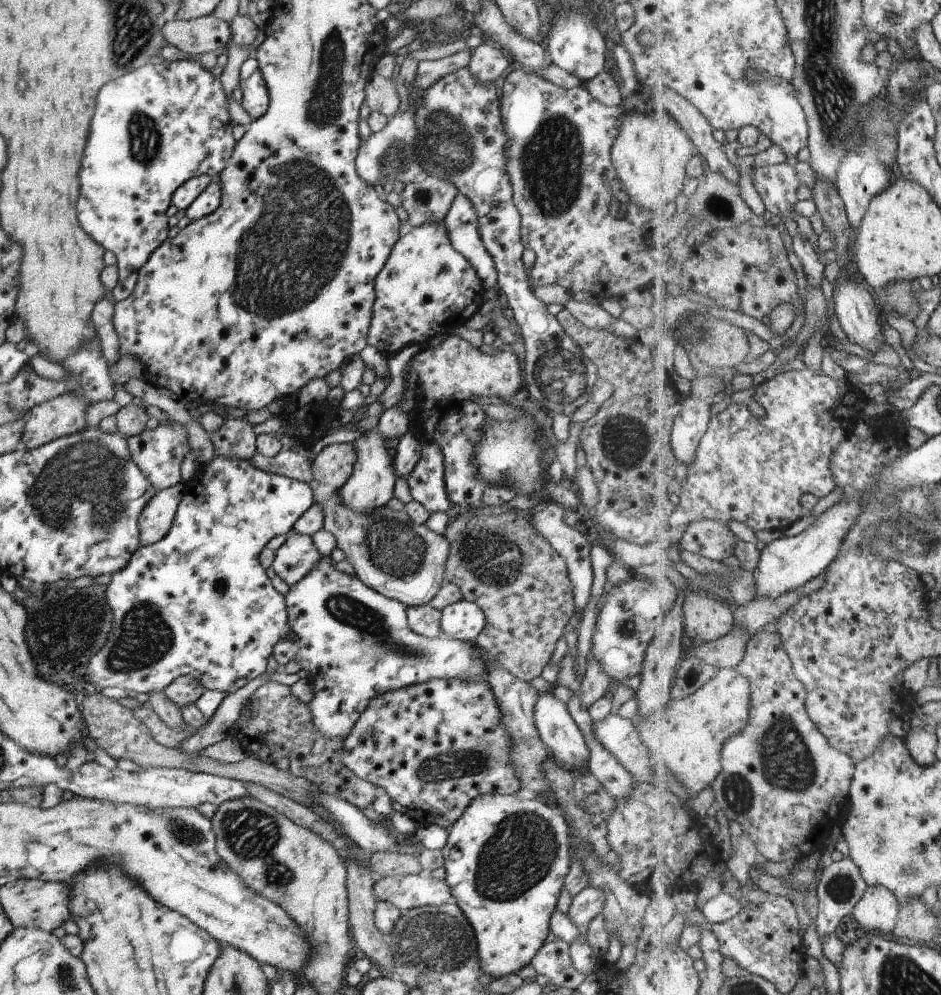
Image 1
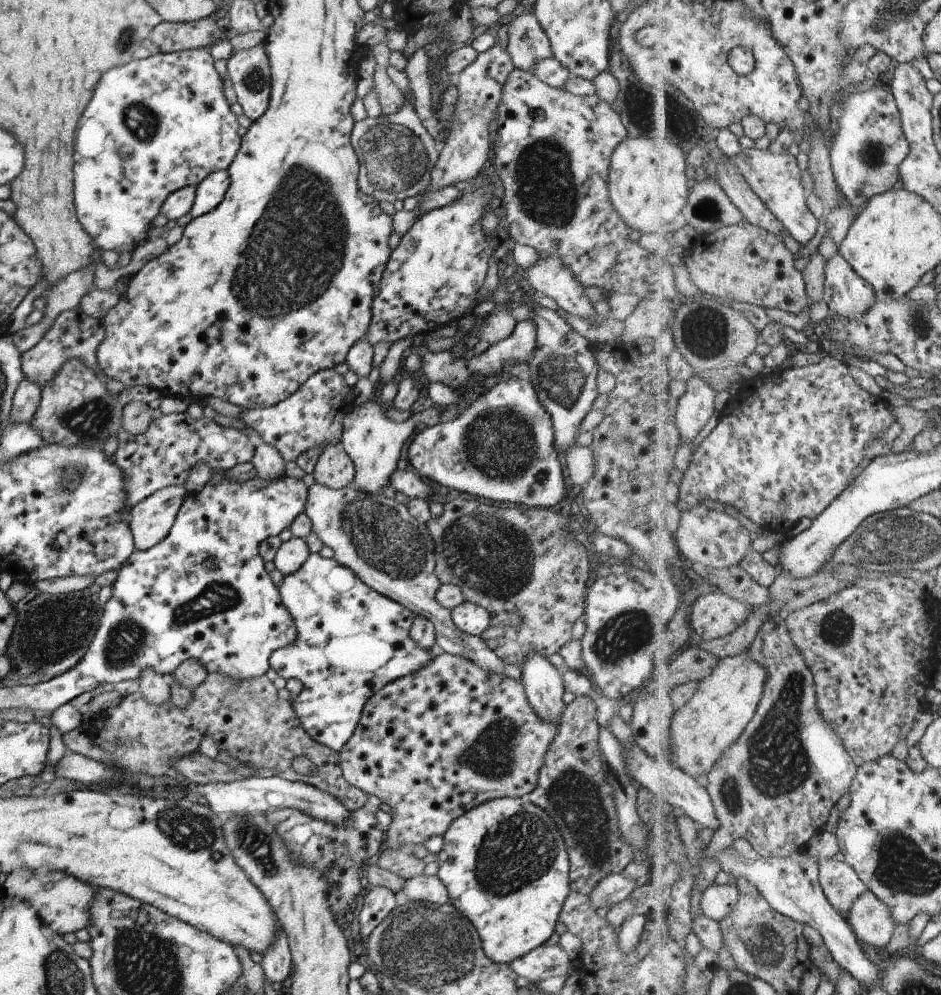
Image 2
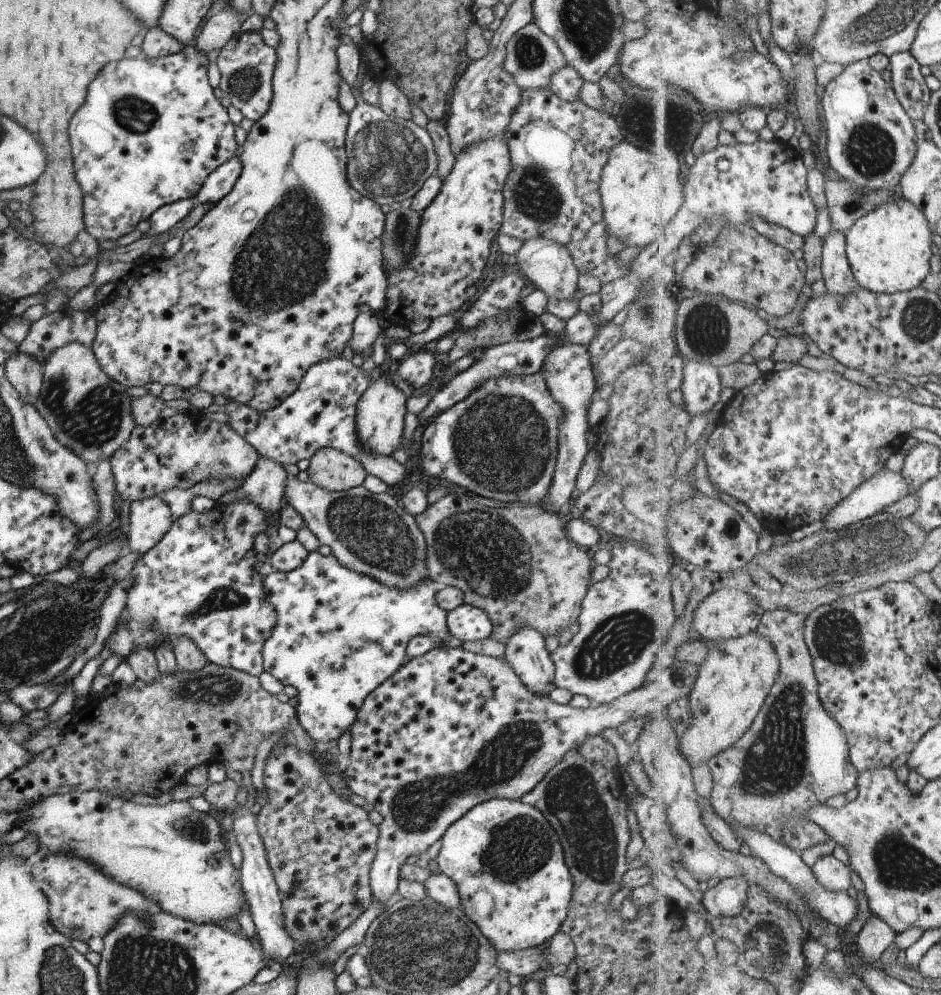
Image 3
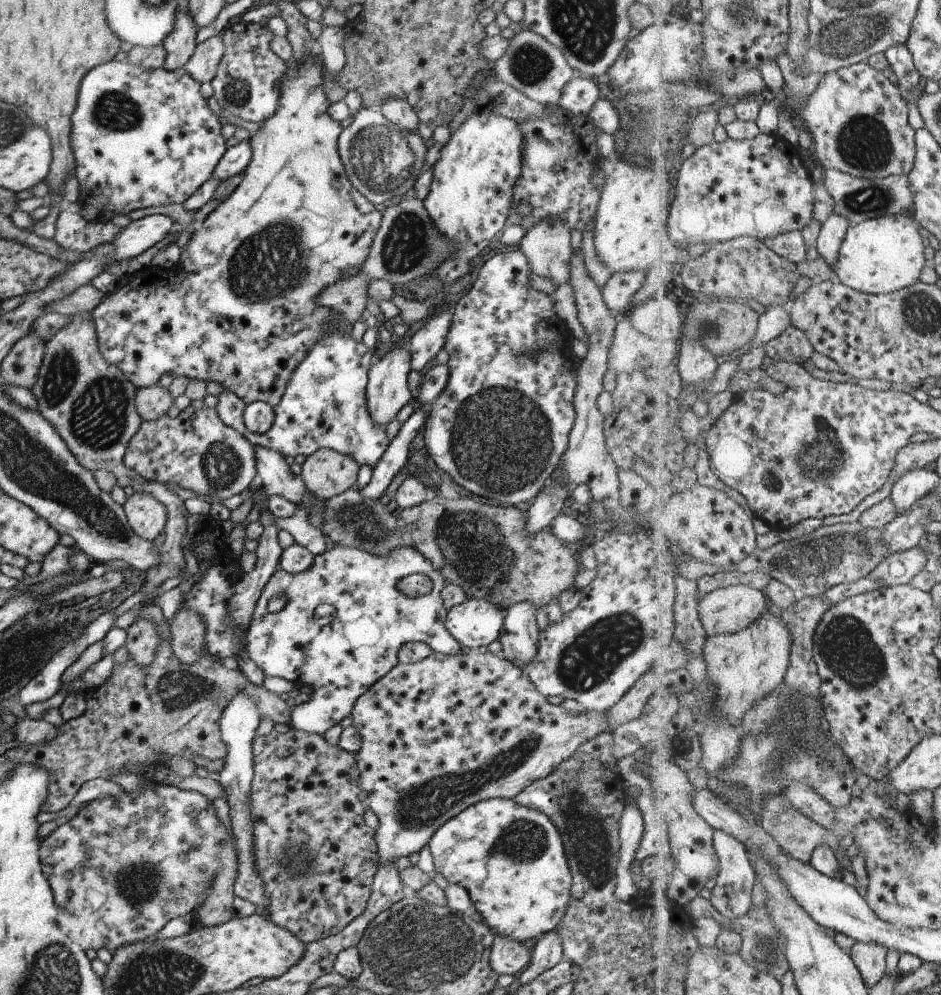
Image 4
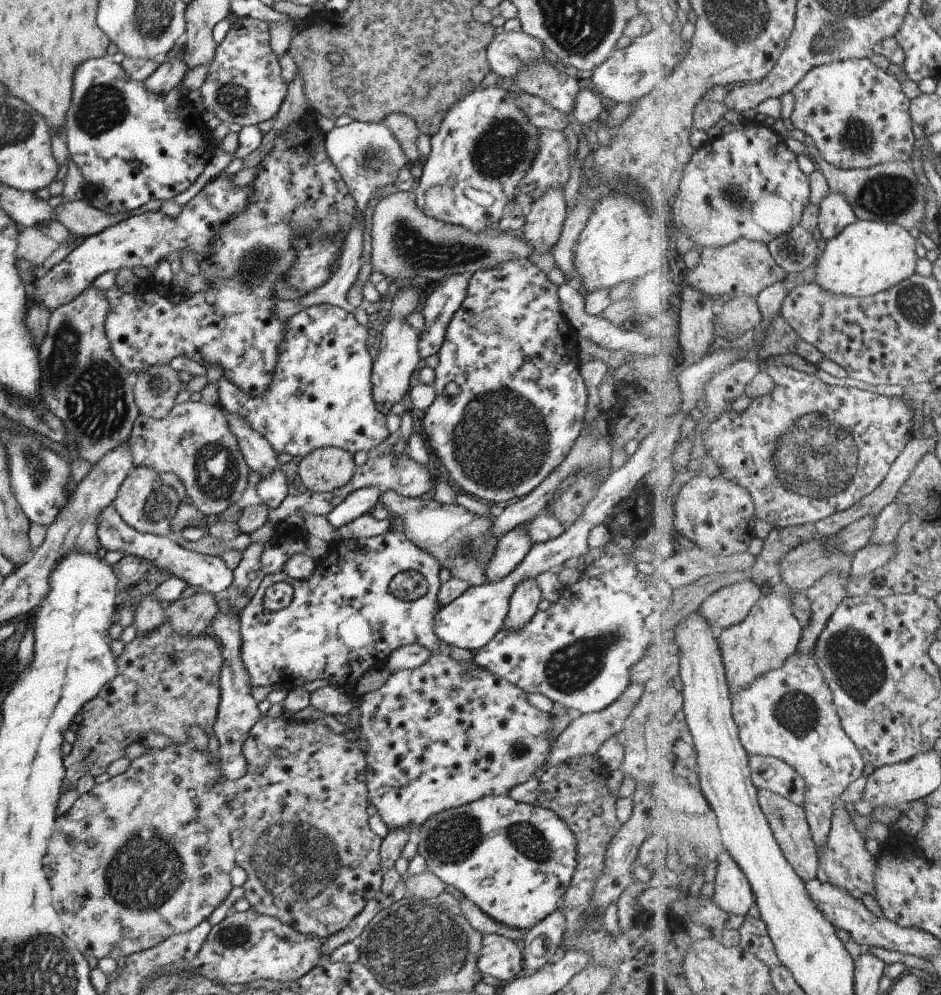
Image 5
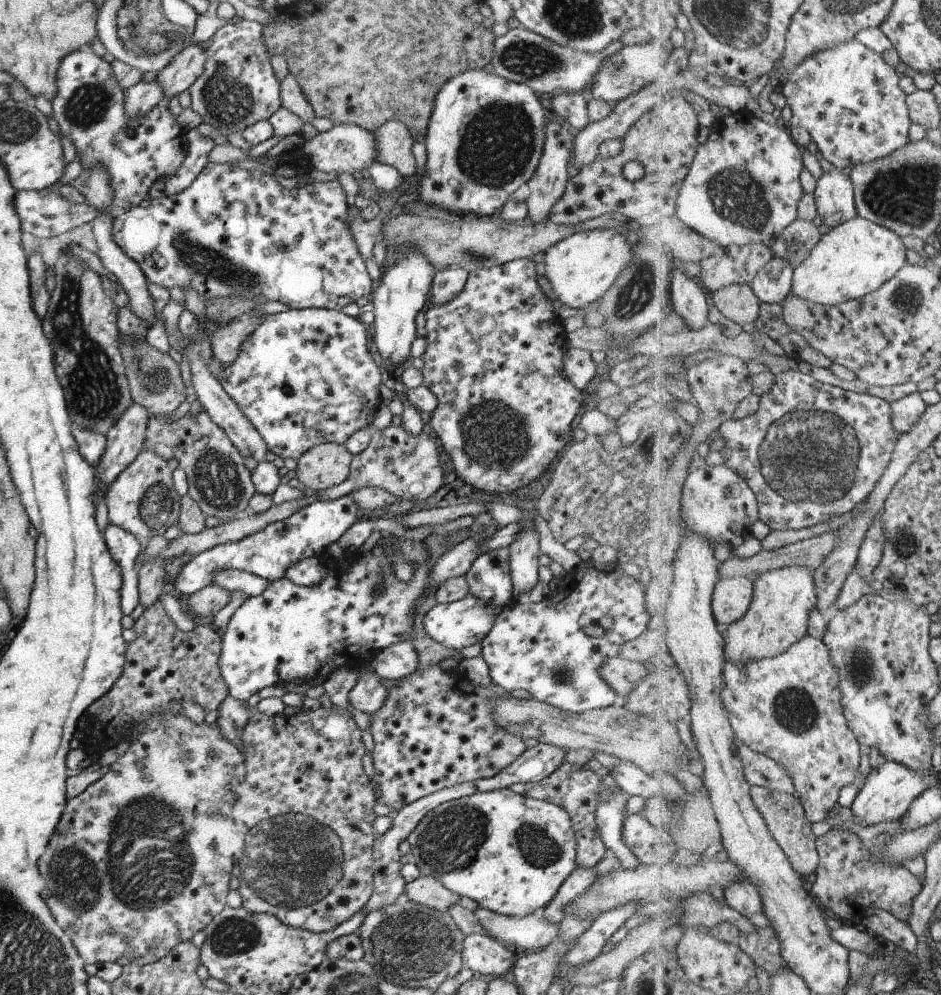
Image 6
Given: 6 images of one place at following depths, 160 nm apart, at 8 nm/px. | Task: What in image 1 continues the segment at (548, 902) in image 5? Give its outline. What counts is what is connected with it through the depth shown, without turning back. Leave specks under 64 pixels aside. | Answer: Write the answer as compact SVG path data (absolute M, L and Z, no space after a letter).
M485 793L474 797L463 810L462 815L447 829L448 835L445 845L441 849L443 857L443 867L446 872L445 884L447 884L451 899L457 903L461 912L465 915L468 923L472 926L477 947L477 958L479 968L483 973L493 979L507 974L515 974L524 966L530 964L537 949L550 937L548 920L550 914L556 908L559 891L564 886L564 878L570 867L570 856L568 855L568 826L561 812L545 804L539 798L518 799L515 795L505 795L501 793Z

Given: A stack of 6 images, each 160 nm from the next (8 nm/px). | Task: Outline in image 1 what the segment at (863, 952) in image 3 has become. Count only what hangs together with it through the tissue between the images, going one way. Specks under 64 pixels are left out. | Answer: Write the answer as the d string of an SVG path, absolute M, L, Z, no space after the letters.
M868 886L862 899L853 909L860 931L891 932L899 922L900 902L887 887Z

